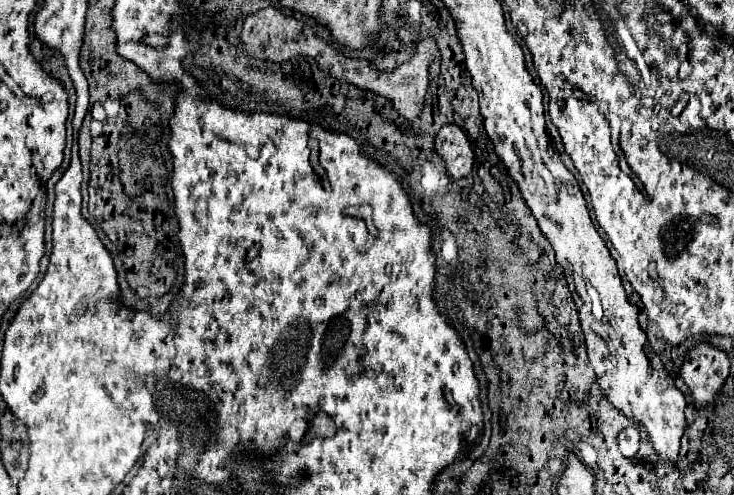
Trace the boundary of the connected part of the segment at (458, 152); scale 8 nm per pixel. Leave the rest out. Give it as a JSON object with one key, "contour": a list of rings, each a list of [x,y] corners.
{"contour":[[[447,124],[435,137],[435,152],[445,162],[447,176],[461,180],[471,174],[475,156],[465,132],[455,124]]]}

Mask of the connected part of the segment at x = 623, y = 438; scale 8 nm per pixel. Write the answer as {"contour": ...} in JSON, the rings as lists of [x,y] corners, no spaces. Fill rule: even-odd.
{"contour":[[[635,426],[621,430],[617,436],[617,446],[625,458],[633,458],[639,450],[639,430]]]}

